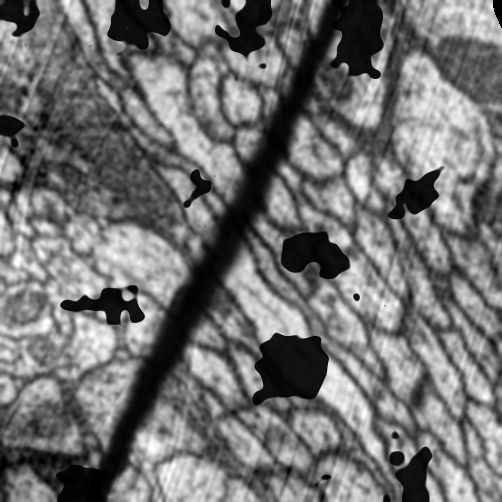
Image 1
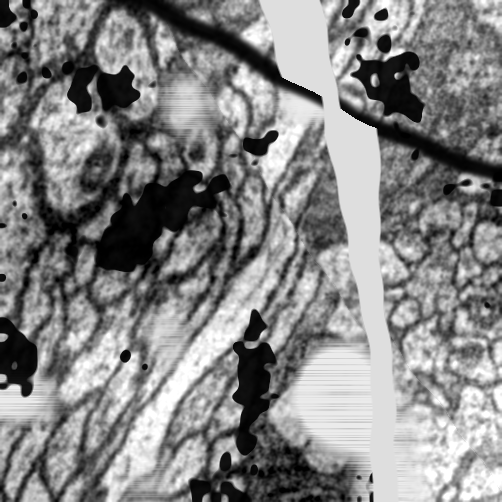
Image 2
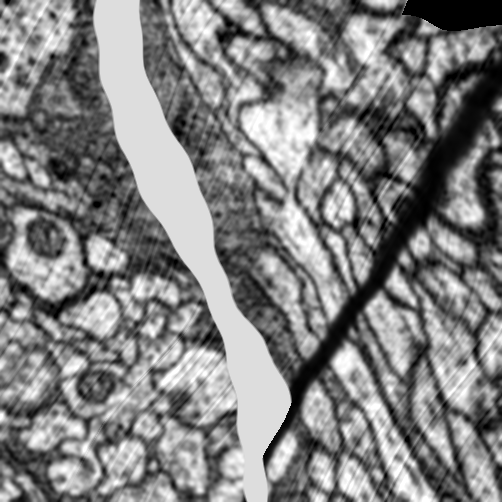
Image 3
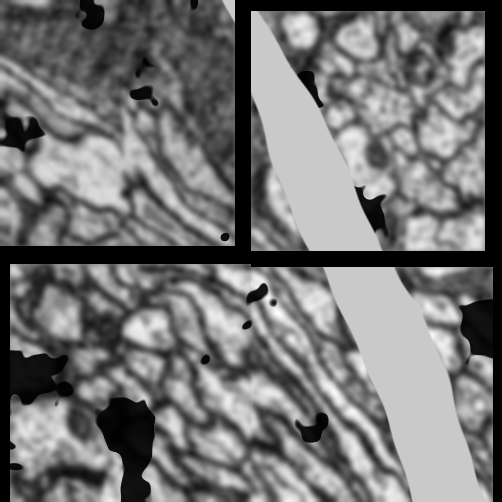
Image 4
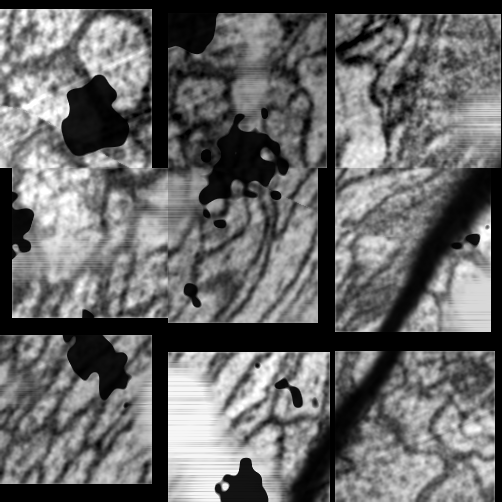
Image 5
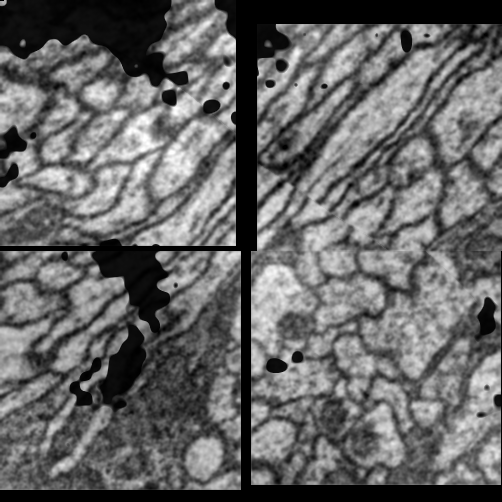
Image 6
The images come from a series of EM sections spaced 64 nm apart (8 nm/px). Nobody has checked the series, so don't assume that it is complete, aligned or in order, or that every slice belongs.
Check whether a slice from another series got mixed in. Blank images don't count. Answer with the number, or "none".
none

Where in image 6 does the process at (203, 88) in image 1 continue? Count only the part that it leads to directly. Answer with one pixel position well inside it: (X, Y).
(22, 302)

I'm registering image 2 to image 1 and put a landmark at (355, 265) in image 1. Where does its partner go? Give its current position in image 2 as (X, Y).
(89, 364)

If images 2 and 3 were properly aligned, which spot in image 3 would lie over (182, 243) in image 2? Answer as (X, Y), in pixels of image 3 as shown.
(396, 278)

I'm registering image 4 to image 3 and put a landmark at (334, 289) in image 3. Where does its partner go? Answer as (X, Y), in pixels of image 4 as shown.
(190, 225)

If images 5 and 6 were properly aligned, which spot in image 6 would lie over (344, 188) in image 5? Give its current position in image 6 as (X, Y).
(114, 335)

